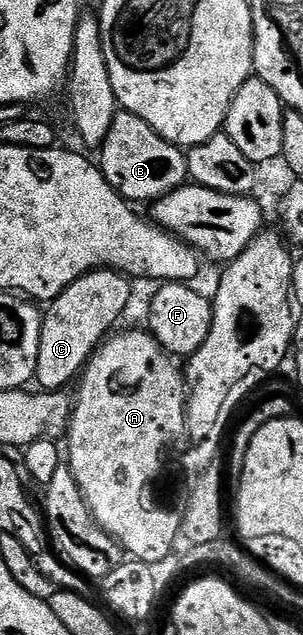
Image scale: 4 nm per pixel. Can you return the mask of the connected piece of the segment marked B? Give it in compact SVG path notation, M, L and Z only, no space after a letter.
M118 110L115 114L115 122L111 122L111 130L107 130L107 138L101 144L99 155L99 167L107 182L111 182L113 189L130 202L156 202L183 187L189 180L186 153L151 130L143 118L124 110Z

